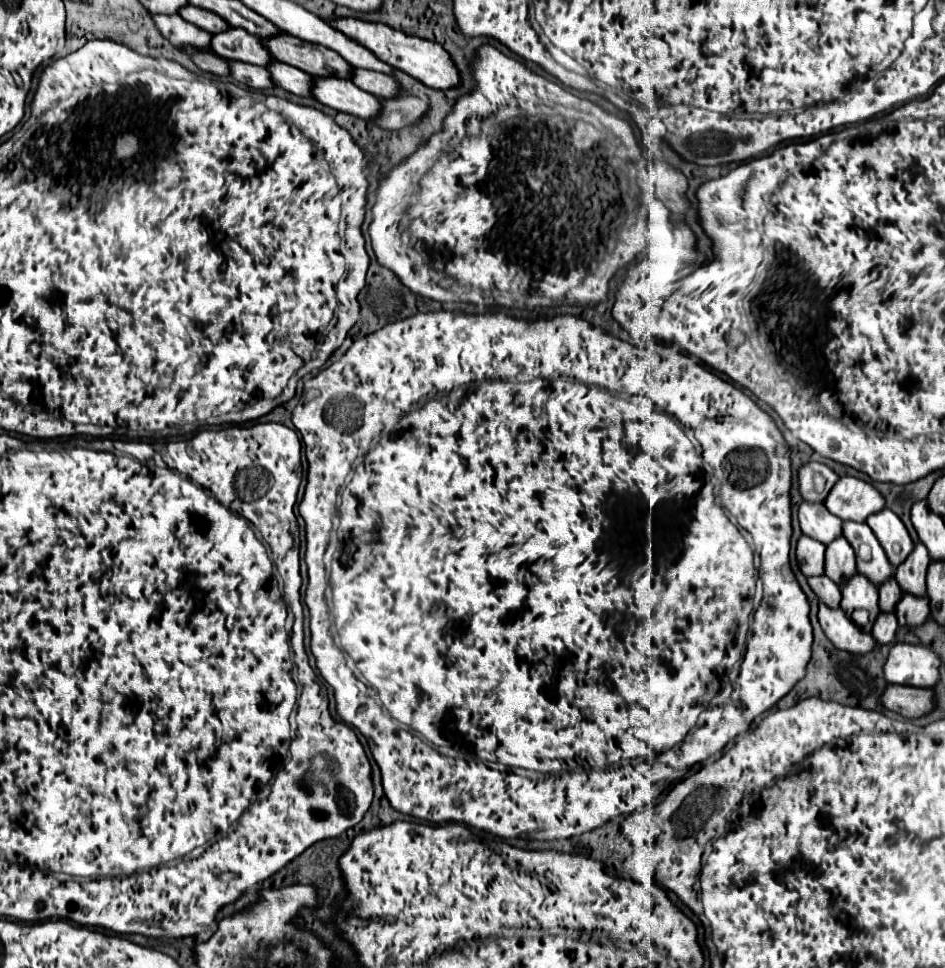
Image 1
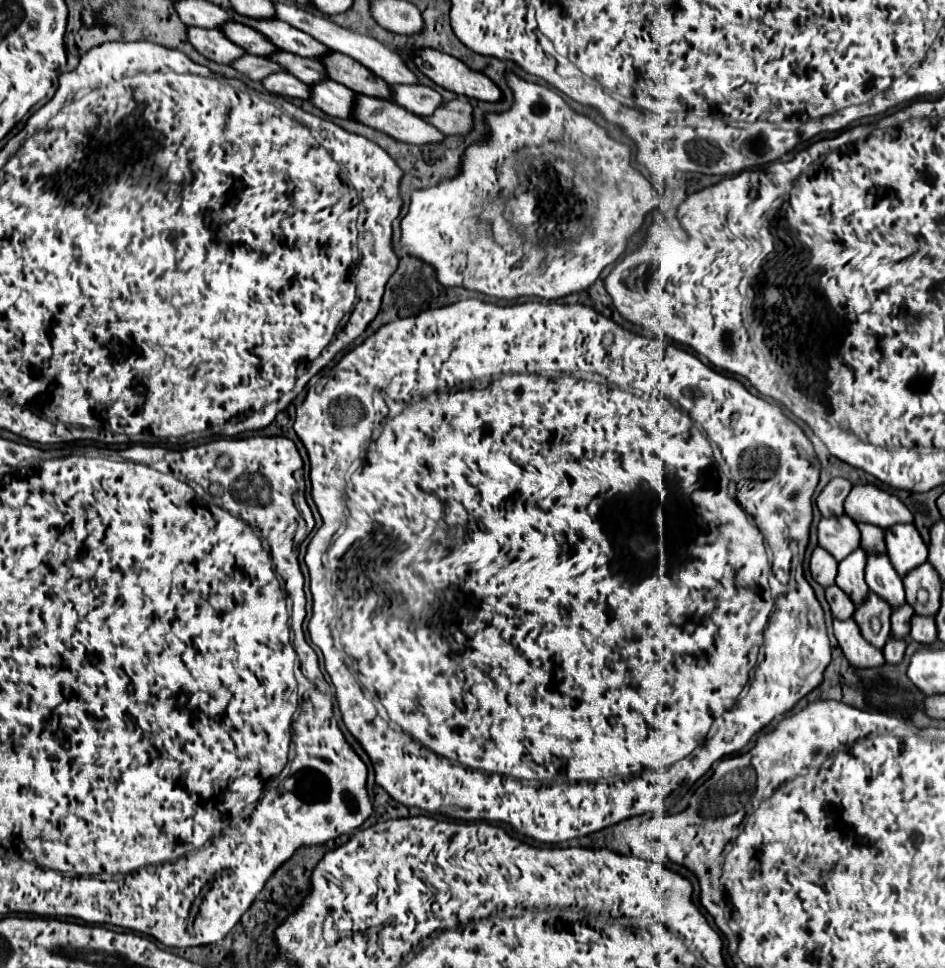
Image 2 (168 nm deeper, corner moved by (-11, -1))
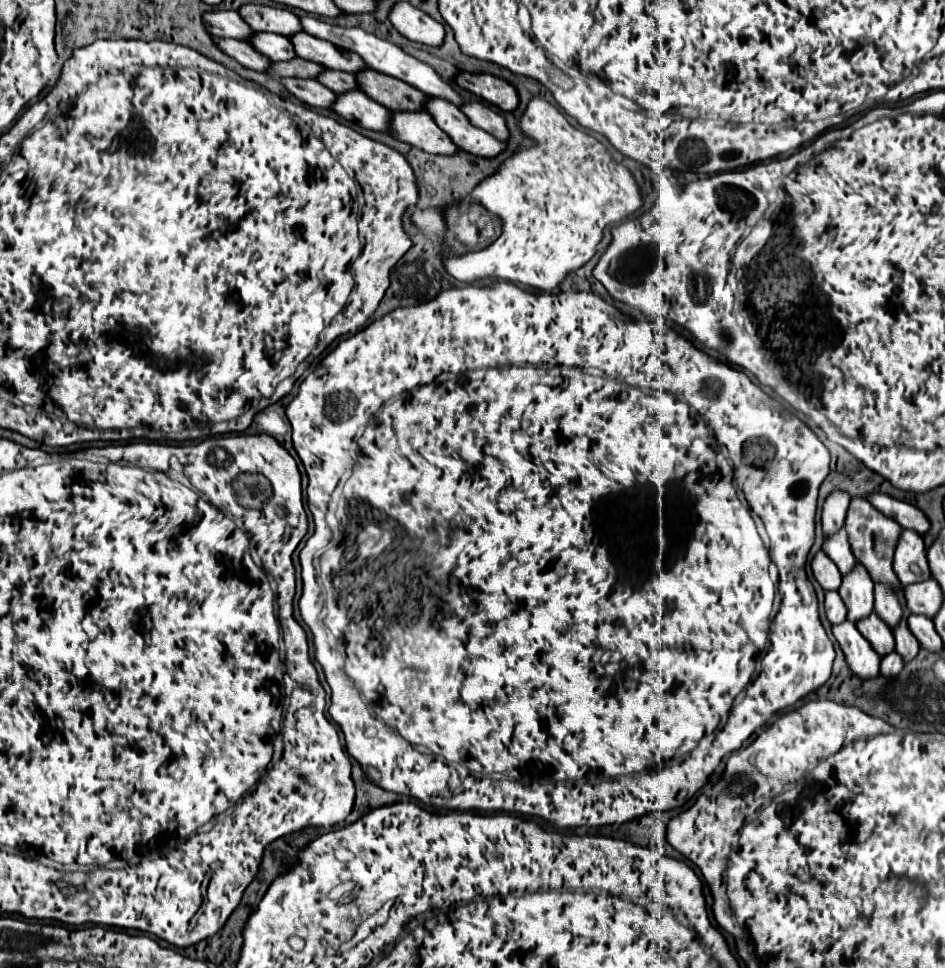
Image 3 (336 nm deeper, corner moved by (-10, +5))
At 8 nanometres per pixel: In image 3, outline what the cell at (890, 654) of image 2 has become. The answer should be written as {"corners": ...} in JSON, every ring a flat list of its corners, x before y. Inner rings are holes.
{"corners":[[895,651,893,653,889,653,889,655,885,655,883,659,881,659,881,675,883,677,897,677,899,675,899,671,903,669,903,659,901,659,901,655,897,655]]}

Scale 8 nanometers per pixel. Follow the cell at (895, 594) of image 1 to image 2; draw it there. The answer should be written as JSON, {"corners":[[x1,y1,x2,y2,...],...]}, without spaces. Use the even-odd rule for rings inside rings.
{"corners":[[904,603,900,605,900,609,892,611,892,635,906,639,908,637,908,629,910,629,910,617,914,615,914,609]]}

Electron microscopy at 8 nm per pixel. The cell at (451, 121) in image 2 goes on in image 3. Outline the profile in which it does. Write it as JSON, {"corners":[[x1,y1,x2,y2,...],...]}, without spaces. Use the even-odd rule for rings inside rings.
{"corners":[[473,101,473,103,465,103,461,107,461,111,469,117,469,121,483,129,483,131,489,131,493,137,501,139,501,141,507,141,509,139,509,129,505,125,505,119,501,113,493,111,489,105,485,103,479,103,479,101]]}

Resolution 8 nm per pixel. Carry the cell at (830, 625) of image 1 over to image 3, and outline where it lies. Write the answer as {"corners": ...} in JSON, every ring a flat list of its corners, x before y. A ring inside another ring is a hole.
{"corners":[[849,621,841,625,833,625,833,635,845,655,849,669,859,675,859,679,873,679,879,675,881,657,873,651,869,641,857,631,857,627]]}

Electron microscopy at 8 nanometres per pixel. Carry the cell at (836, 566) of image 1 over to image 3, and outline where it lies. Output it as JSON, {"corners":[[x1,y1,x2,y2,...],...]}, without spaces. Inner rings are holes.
{"corners":[[861,565,843,577,839,595,847,607,847,619,851,623,873,613,873,581]]}

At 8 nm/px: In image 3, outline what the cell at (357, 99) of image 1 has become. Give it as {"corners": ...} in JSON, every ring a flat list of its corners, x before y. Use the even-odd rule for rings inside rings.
{"corners":[[393,113,393,137,431,155,455,155,459,147,425,113]]}

